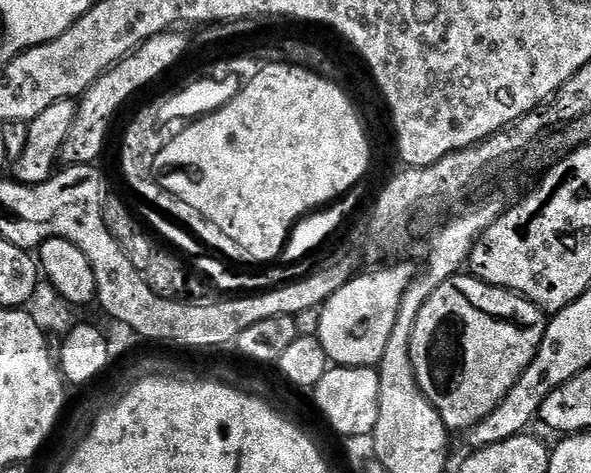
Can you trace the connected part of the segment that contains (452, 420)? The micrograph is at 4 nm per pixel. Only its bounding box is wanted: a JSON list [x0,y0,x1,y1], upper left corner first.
[410,272,547,432]

